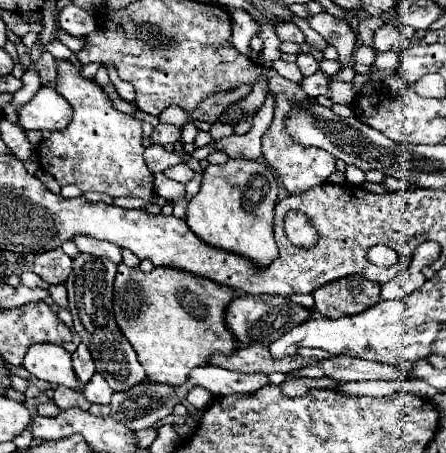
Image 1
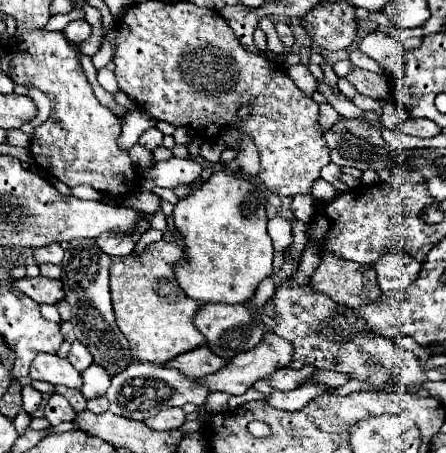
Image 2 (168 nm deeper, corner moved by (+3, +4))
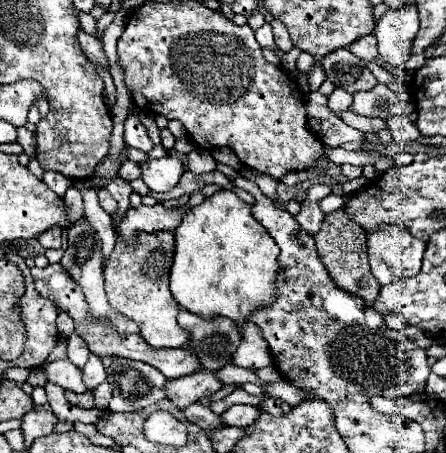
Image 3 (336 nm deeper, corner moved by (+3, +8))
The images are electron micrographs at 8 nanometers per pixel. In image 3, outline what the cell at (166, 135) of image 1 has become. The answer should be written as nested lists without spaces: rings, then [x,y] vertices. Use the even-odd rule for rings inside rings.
[[[128,114],[128,120],[126,120],[126,130],[124,130],[124,140],[130,148],[138,148],[142,152],[150,152],[154,148],[152,140],[148,138],[144,126],[140,124],[138,116],[136,114]]]

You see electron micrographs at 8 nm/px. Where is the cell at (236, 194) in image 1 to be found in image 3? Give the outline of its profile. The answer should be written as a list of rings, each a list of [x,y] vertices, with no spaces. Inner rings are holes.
[[[220,190],[206,198],[200,206],[194,206],[174,230],[176,234],[176,252],[174,264],[170,270],[170,294],[180,304],[180,308],[200,316],[200,318],[230,318],[238,328],[248,322],[248,316],[260,308],[268,308],[276,300],[276,276],[278,276],[278,256],[280,248],[276,242],[256,224],[252,218],[250,204],[242,202],[234,192]]]

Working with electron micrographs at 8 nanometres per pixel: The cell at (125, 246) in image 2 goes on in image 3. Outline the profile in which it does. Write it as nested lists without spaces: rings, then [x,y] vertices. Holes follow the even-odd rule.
[[[162,204],[154,206],[140,206],[140,208],[128,208],[124,220],[118,226],[118,234],[126,238],[128,242],[136,242],[136,230],[154,232],[154,230],[176,230],[182,222],[186,210],[182,206],[178,208],[164,208]]]

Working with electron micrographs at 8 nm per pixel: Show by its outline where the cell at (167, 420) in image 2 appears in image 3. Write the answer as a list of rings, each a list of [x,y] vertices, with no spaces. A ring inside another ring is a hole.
[[[200,404],[188,406],[184,410],[184,416],[186,416],[186,420],[190,420],[192,424],[196,424],[196,426],[200,426],[204,430],[216,430],[216,428],[226,426],[224,420],[218,414],[214,414],[208,406],[200,406]]]

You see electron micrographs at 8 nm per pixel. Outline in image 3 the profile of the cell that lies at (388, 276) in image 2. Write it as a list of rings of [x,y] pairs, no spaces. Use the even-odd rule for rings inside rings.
[[[382,224],[376,232],[368,232],[366,238],[368,238],[366,240],[368,262],[370,262],[374,278],[382,286],[392,284],[392,282],[402,280],[402,278],[412,278],[412,276],[416,276],[420,272],[424,250],[426,250],[426,242],[414,238],[408,228],[400,228],[398,224]]]

